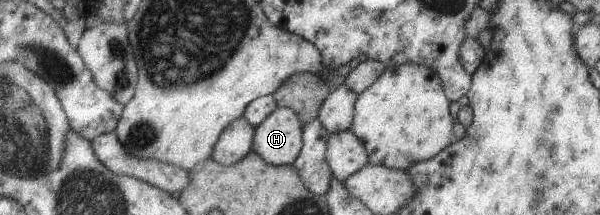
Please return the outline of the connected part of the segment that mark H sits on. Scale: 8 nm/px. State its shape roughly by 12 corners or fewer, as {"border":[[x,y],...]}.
{"border":[[279,108],[259,127],[253,150],[273,165],[293,165],[304,126]]}

